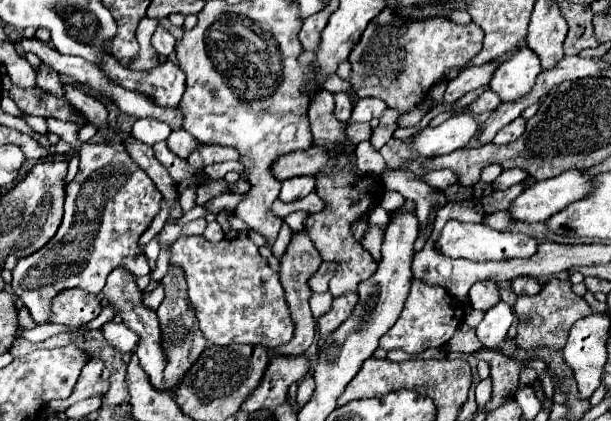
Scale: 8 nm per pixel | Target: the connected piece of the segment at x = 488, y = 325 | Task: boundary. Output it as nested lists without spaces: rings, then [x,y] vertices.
[[[498,302],[492,310],[484,314],[484,320],[476,326],[476,336],[486,348],[496,348],[508,358],[516,358],[512,352],[516,344],[508,338],[508,328],[512,324],[512,310],[506,302]]]

